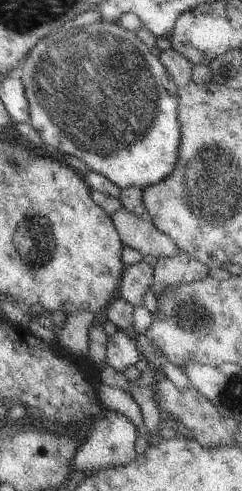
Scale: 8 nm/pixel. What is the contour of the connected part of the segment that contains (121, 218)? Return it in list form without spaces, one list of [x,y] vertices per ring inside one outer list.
[[[124,208],[112,214],[112,221],[122,243],[138,250],[143,256],[150,254],[160,259],[162,256],[172,257],[181,252],[170,236],[160,232],[151,221],[144,221]]]

